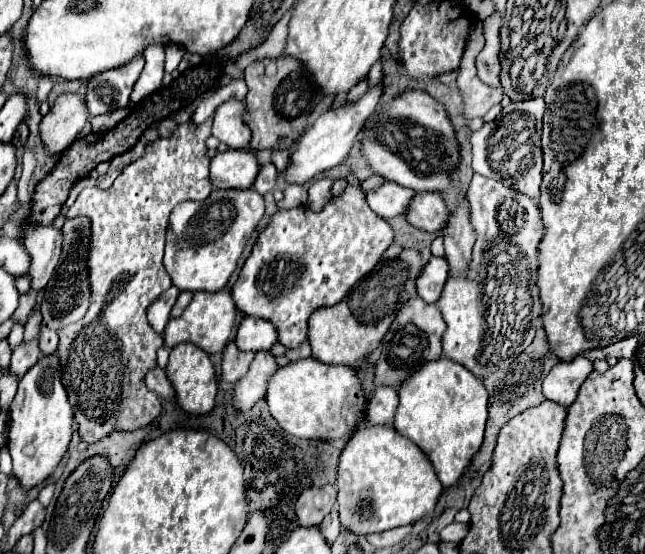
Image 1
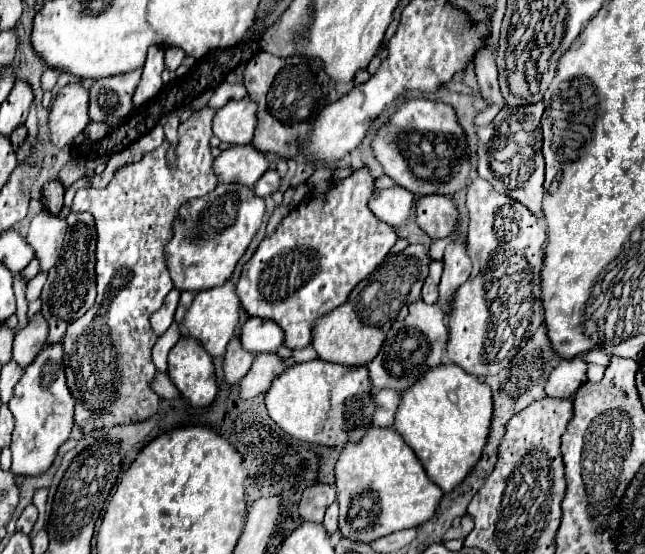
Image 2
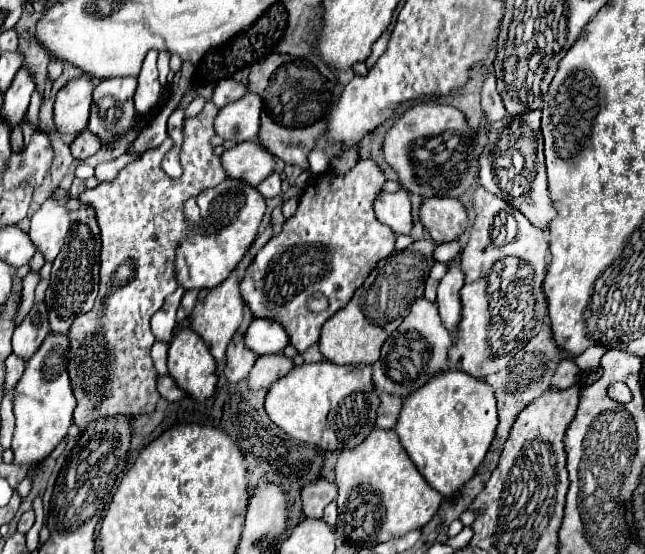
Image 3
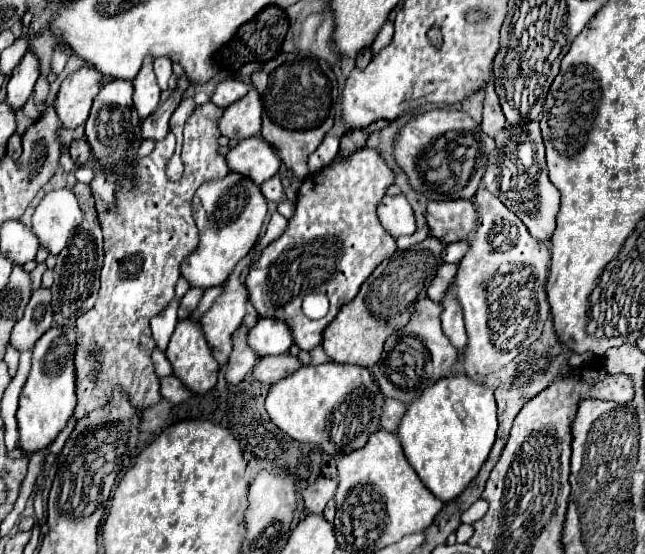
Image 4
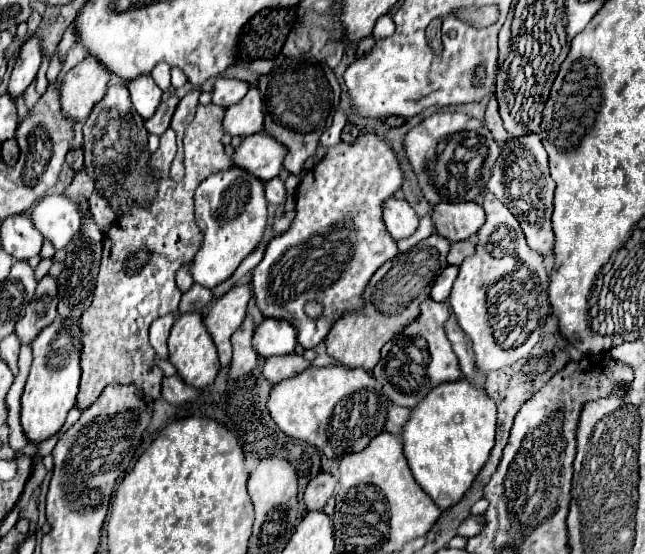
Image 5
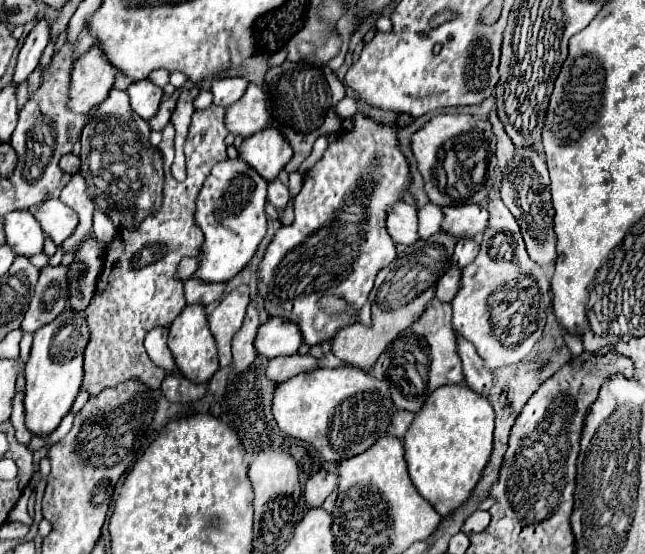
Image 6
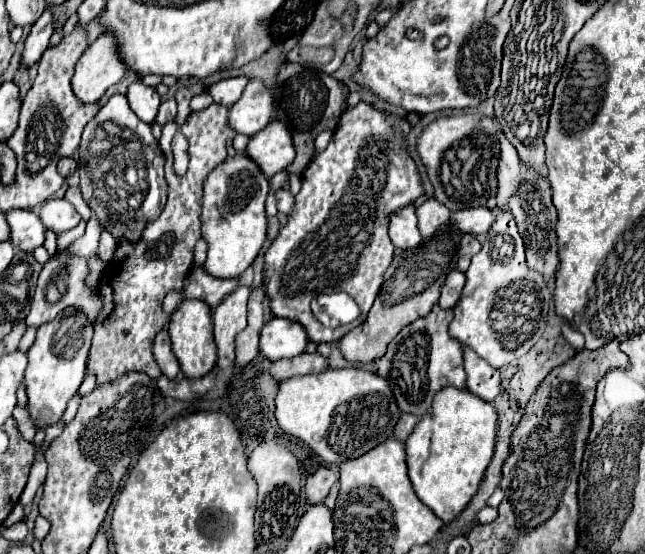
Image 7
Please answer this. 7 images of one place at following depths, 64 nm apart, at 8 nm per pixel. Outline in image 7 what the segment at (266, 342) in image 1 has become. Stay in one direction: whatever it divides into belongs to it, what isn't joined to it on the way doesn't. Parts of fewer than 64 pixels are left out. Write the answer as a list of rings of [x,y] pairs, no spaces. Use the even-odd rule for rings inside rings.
[[[272,318],[260,332],[260,352],[270,360],[300,356],[308,346],[308,334],[296,320]]]

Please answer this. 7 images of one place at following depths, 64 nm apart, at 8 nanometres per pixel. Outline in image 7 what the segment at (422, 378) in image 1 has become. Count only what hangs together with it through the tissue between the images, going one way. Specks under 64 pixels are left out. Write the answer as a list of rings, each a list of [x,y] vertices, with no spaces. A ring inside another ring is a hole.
[[[448,386],[434,396],[430,414],[422,416],[408,436],[408,476],[414,492],[444,524],[456,520],[476,494],[494,454],[496,432],[498,416],[492,404]]]

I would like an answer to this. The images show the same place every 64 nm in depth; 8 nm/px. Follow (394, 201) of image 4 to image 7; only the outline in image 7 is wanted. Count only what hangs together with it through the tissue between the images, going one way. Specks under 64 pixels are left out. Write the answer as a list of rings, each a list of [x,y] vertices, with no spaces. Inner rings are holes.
[[[402,208],[390,218],[390,240],[400,250],[416,248],[422,242],[414,208]]]

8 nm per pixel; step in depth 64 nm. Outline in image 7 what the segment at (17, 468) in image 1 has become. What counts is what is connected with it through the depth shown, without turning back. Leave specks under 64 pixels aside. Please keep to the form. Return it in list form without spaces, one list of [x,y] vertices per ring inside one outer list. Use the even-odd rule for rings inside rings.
[[[68,308],[50,322],[44,322],[36,332],[36,342],[28,350],[28,368],[26,368],[26,394],[28,394],[28,412],[36,428],[46,428],[48,424],[62,418],[68,400],[80,388],[88,348],[92,342],[92,324],[86,314],[78,308]]]

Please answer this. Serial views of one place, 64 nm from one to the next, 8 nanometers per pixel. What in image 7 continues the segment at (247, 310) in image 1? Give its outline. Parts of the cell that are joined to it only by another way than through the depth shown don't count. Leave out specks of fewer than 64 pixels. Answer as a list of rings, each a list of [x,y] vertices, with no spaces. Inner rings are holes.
[[[358,102],[358,106],[344,110],[340,122],[334,130],[330,144],[314,154],[306,172],[302,174],[302,190],[296,196],[296,206],[288,224],[280,230],[276,240],[266,252],[264,264],[264,284],[270,298],[270,308],[274,316],[296,320],[304,326],[308,338],[316,344],[320,342],[338,342],[344,334],[364,322],[368,316],[374,298],[380,292],[384,282],[384,272],[390,268],[394,258],[394,244],[388,240],[388,224],[392,212],[414,206],[414,202],[424,194],[420,172],[412,156],[408,154],[406,136],[410,134],[410,124],[404,118],[376,110],[368,102]],[[346,292],[360,306],[360,316],[342,326],[326,328],[310,312],[310,302],[320,294]]]

